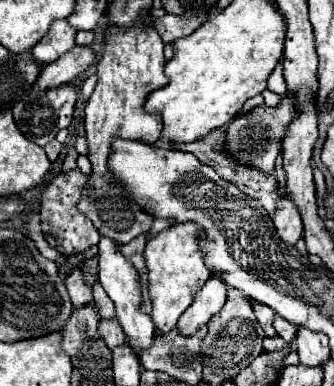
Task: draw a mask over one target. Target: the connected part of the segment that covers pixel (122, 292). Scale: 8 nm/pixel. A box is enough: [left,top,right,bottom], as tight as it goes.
[98,237,154,355]

